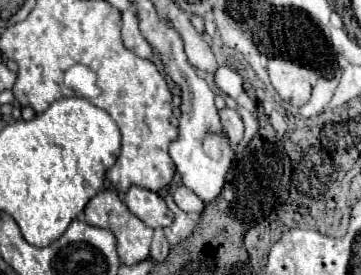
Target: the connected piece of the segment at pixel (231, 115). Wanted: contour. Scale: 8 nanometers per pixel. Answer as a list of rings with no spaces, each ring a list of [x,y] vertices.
[[[228,107],[222,109],[220,111],[220,123],[222,123],[222,129],[226,131],[230,143],[236,145],[242,139],[242,131],[244,131],[244,125],[242,125],[242,119],[240,119],[238,111],[228,109]]]

